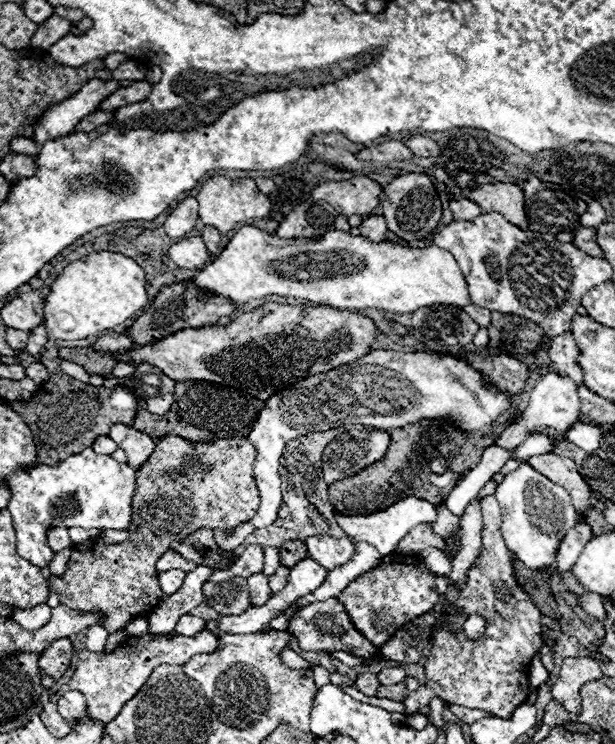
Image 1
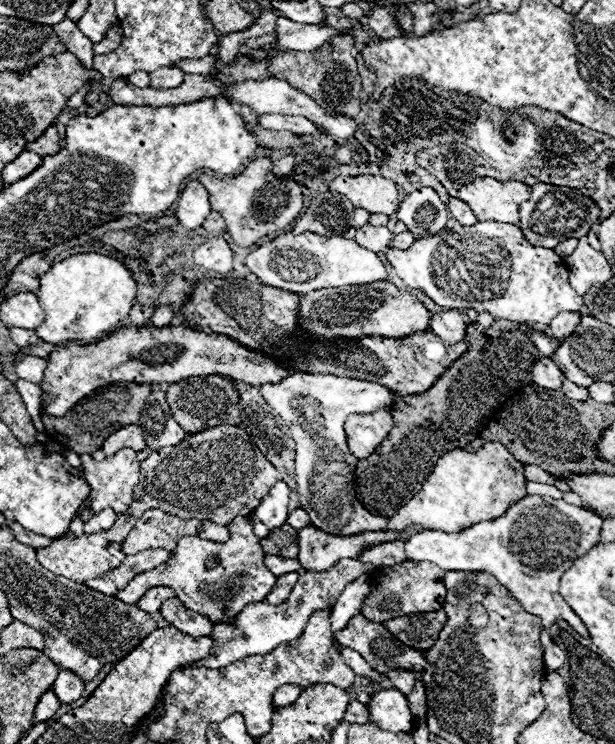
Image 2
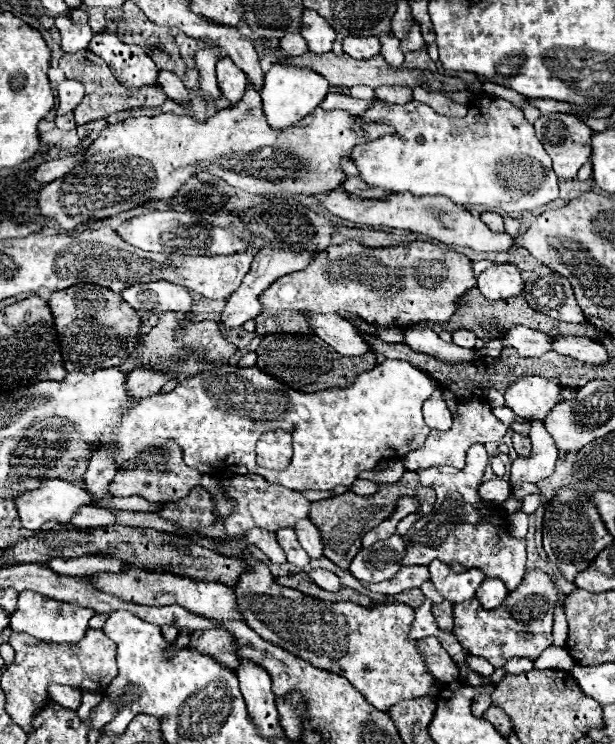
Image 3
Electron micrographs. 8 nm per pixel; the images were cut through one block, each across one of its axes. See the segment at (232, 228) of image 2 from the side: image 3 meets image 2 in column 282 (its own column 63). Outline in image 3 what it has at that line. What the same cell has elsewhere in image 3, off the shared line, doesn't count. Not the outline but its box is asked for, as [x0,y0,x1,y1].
[38,86,394,232]

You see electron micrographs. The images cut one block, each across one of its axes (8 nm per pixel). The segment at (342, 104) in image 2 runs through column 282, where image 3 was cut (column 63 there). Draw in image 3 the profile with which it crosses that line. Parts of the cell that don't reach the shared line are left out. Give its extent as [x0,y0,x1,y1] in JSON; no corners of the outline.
[60,50,166,126]

